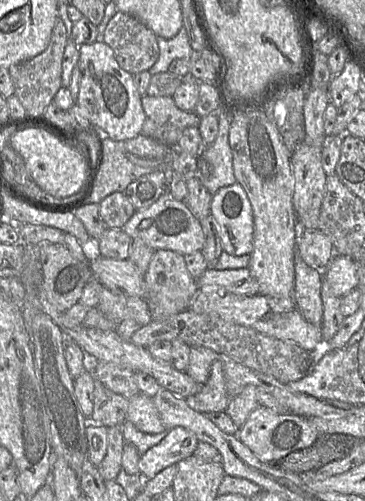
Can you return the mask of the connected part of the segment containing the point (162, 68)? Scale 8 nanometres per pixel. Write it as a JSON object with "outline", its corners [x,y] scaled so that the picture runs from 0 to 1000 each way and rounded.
{"outline":[[[501,52],[474,76],[452,78],[430,72],[430,86],[436,92],[436,114],[405,140],[414,150],[460,144],[460,134],[474,120],[493,116],[518,120],[529,104],[512,64]]]}

